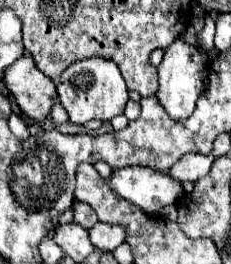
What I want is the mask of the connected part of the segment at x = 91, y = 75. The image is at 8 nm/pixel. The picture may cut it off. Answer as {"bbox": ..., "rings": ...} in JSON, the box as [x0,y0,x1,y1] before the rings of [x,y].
{"bbox":[57,56,129,124],"rings":[[[99,56],[73,62],[59,78],[57,94],[59,102],[65,106],[69,114],[69,120],[75,124],[85,124],[89,120],[111,120],[113,116],[123,114],[125,104],[129,100],[129,92],[121,76],[121,70],[115,66],[115,62]]]}

